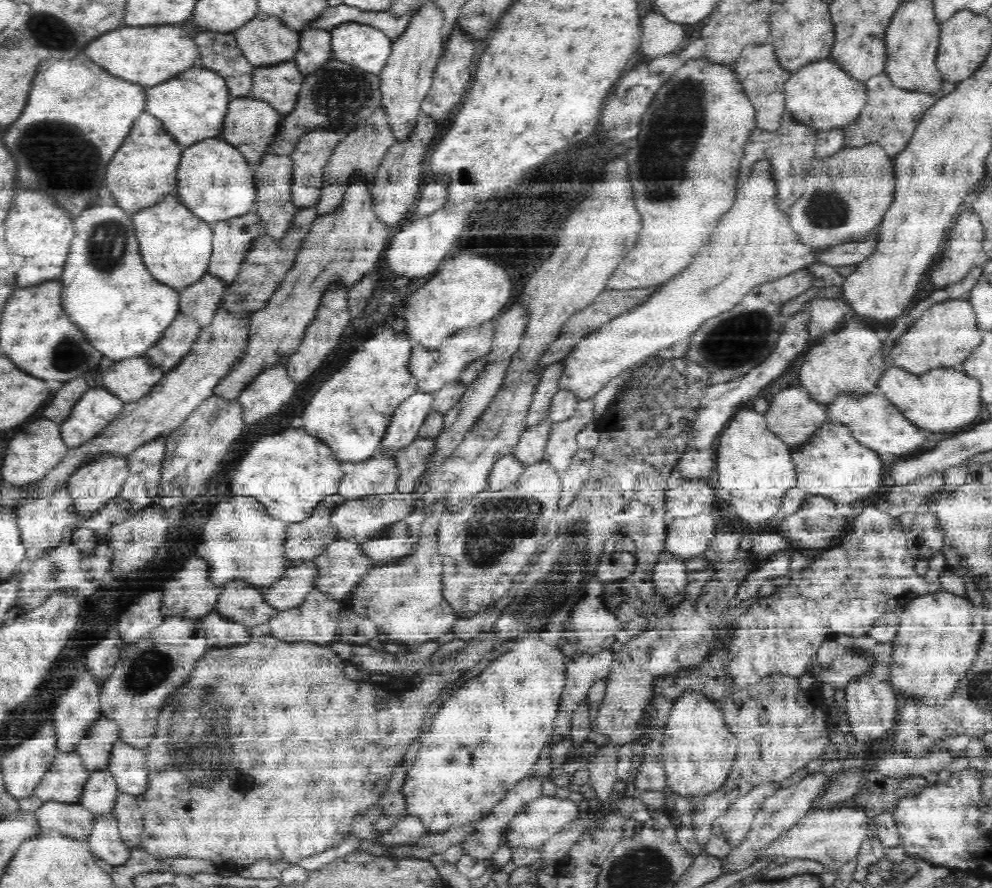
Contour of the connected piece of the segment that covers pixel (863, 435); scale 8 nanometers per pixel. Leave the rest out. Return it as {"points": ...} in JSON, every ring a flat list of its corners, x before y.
{"points":[[875,391,862,398,838,398,837,402,827,408,827,420,838,421,850,427,858,442,874,449,875,451,888,452,888,454,910,454,918,448,922,448,934,432,920,428,914,421,906,418,902,411,890,402,890,399,882,393]]}

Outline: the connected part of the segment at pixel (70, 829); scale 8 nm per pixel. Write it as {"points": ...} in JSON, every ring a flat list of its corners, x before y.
{"points":[[46,802,34,815,45,832,57,832,78,841,88,840,96,822,96,815,79,802]]}

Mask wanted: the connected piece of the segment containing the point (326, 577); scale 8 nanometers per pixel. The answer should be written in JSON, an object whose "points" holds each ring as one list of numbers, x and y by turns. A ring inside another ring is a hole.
{"points":[[339,538,313,562,321,570,317,590,342,600,377,566,356,539]]}

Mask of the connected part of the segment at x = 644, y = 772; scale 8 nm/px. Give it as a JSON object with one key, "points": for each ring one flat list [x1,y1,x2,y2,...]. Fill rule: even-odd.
{"points":[[660,739,652,740,652,742,648,744,646,760,644,760,644,764,640,766,638,776,636,776,636,785,638,785,640,792,662,791,666,788,667,780,665,770,663,769,662,763,655,756,659,745]]}

